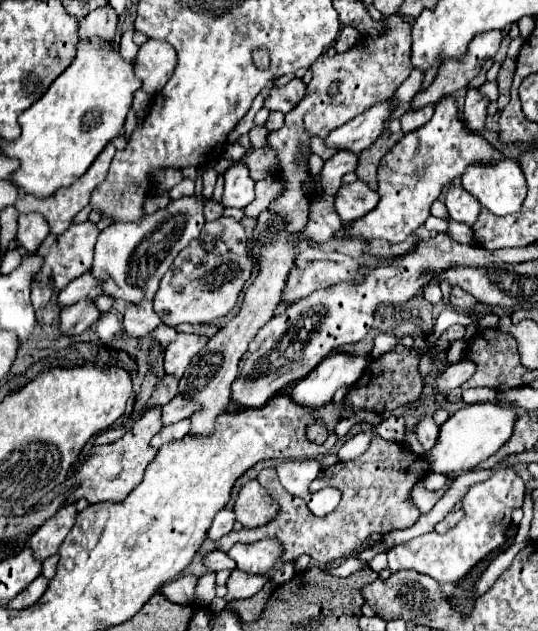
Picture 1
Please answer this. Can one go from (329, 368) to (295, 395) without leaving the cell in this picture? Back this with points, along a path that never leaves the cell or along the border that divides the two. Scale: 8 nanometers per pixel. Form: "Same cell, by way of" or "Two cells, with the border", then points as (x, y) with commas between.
Same cell, by way of (313, 387)

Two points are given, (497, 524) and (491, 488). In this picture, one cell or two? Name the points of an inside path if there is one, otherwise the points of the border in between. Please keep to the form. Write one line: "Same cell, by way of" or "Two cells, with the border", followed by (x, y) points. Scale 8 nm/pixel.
Same cell, by way of (497, 506)

